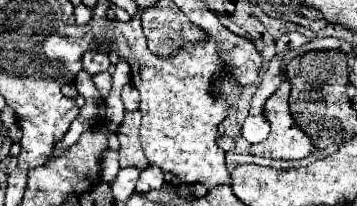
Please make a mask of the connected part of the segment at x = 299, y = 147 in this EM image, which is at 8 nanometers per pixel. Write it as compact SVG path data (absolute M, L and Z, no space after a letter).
M284 80L280 88L266 100L264 106L264 116L270 122L270 136L252 146L252 154L266 156L266 158L304 158L308 156L314 146L310 136L302 132L292 118L290 106L288 106L288 96L290 96L290 82Z

